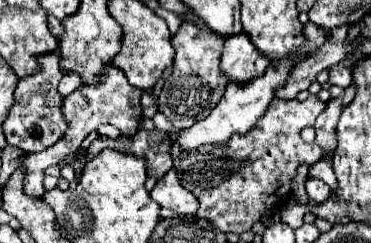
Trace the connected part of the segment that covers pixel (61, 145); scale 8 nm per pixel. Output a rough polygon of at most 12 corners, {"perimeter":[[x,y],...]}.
{"perimeter":[[110,62],[94,84],[64,98],[68,134],[26,154],[26,194],[42,196],[44,170],[80,148],[98,126],[132,136],[140,88]]}

